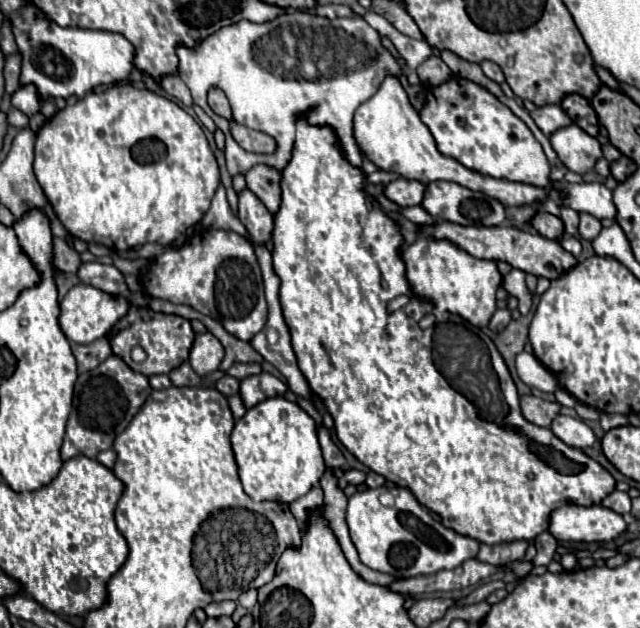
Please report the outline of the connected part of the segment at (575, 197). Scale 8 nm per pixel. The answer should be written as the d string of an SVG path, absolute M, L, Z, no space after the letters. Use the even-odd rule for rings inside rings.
M555 182L551 184L553 188L563 188L565 190L565 198L557 202L563 202L567 206L571 206L577 212L587 212L591 216L595 216L597 220L603 218L615 218L617 210L612 200L612 191L599 182L593 184L567 184L567 182Z

